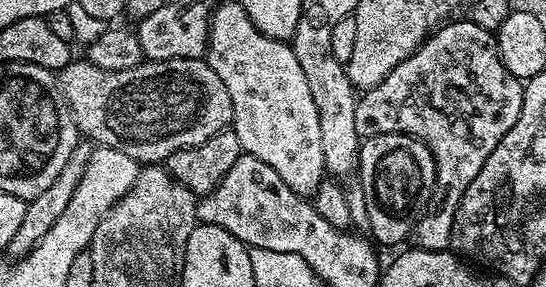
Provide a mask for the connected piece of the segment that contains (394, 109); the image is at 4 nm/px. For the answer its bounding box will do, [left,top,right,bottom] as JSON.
[376,18,524,252]

